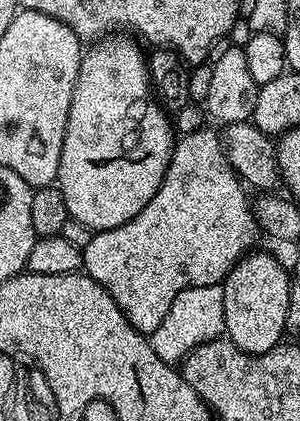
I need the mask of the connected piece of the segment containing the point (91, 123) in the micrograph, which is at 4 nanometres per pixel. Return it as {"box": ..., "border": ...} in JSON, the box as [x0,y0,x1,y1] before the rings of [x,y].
{"box":[55,33,175,233],"border":[[[113,33],[108,37],[96,40],[90,46],[93,48],[90,51],[88,48],[81,56],[79,77],[75,77],[75,89],[71,93],[71,109],[67,113],[67,129],[63,137],[63,153],[59,153],[59,169],[57,170],[55,183],[56,186],[61,188],[63,201],[67,201],[69,217],[83,225],[87,225],[90,231],[94,233],[115,229],[119,225],[131,221],[131,217],[135,217],[135,213],[139,213],[143,209],[143,205],[147,205],[147,201],[151,201],[151,197],[155,197],[155,193],[169,168],[169,154],[173,151],[175,134],[173,135],[173,127],[169,124],[170,116],[155,98],[155,92],[149,82],[147,55],[144,50],[141,52],[140,46],[142,47],[142,44],[129,33]]]}

